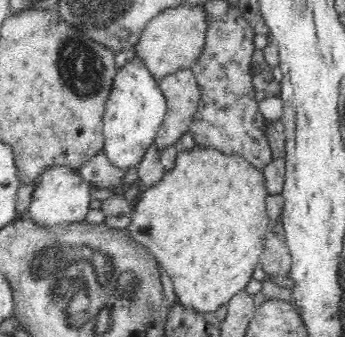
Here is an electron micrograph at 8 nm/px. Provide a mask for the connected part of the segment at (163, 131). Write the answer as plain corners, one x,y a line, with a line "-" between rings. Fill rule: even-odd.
188,66
169,71
159,83
167,98
167,111
154,141
162,149
188,131
188,122
192,122
197,111
201,90
192,67

